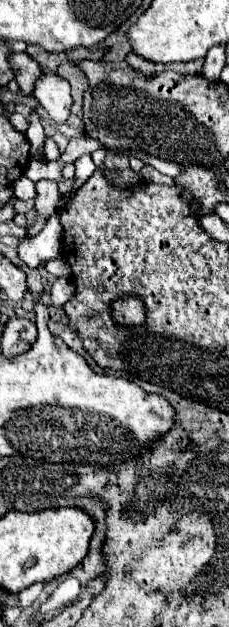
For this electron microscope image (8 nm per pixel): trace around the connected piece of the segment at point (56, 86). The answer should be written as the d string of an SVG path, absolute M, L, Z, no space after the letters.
M43 72L37 78L33 94L39 100L39 104L47 110L51 122L63 124L69 118L69 108L73 102L71 88L69 88L69 82L63 80L59 74Z

